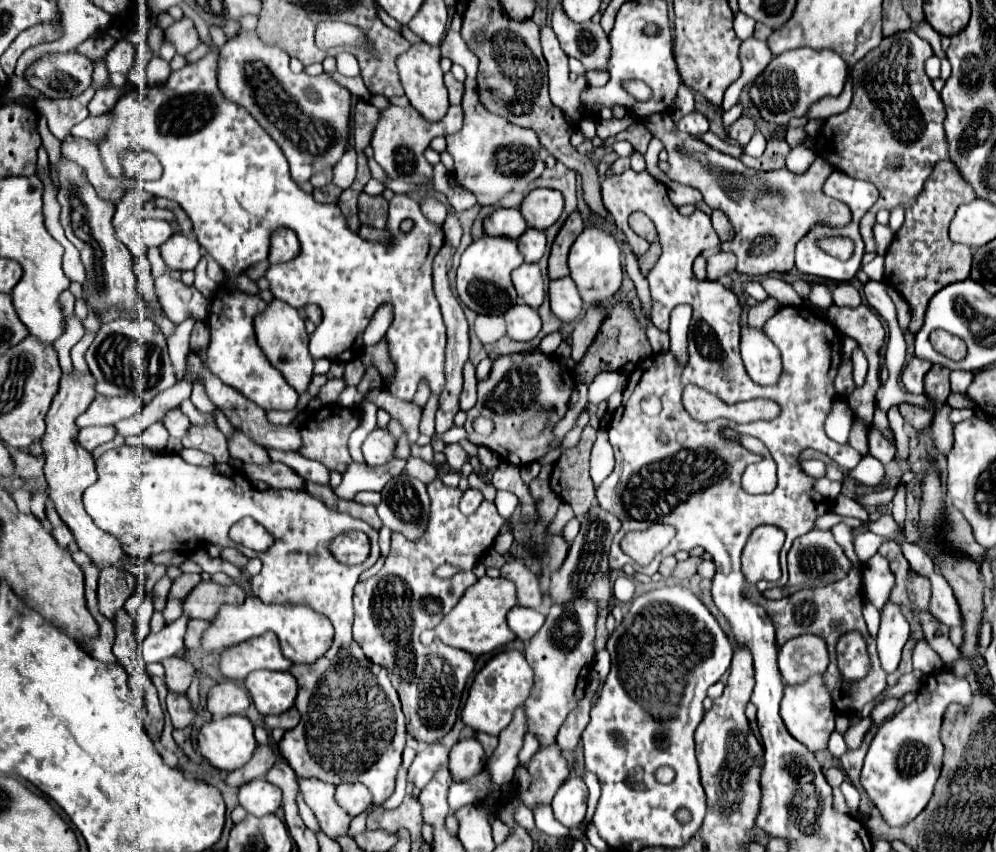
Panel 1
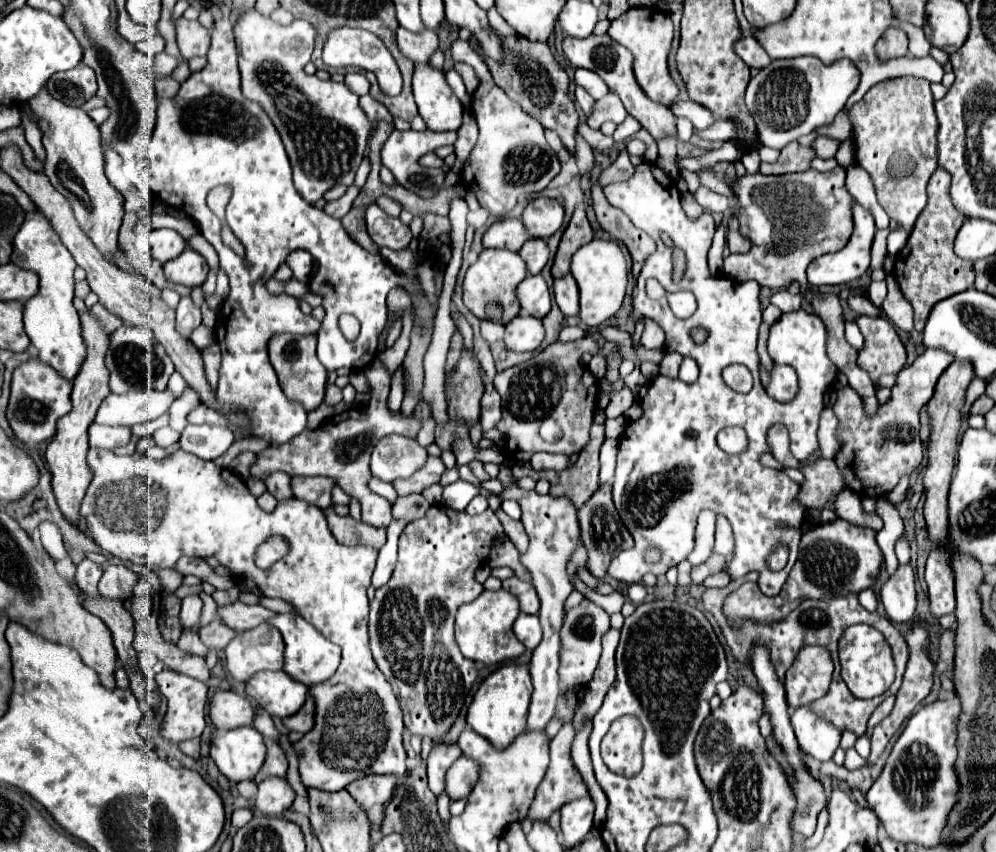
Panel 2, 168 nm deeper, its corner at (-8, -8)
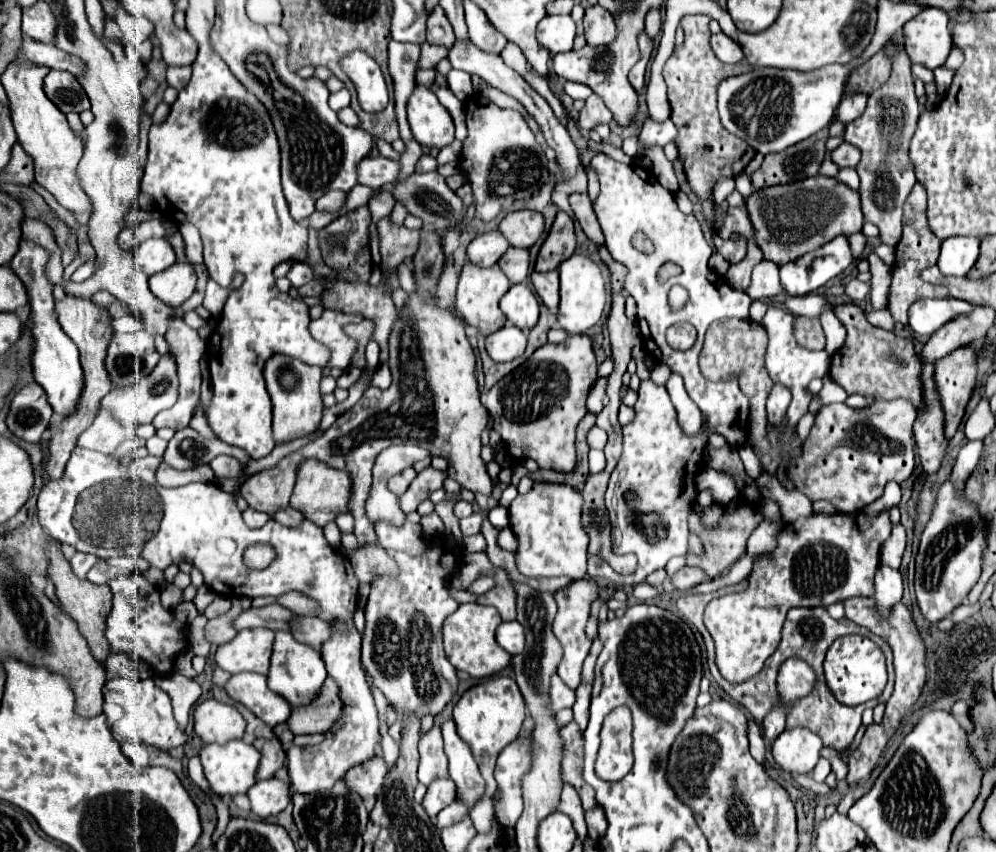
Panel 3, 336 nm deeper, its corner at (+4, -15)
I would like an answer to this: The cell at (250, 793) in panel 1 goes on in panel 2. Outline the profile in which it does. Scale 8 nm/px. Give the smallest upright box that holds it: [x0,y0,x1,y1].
[255,778,295,816]

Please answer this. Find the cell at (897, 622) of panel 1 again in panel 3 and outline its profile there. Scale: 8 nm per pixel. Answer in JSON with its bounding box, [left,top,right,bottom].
[875,565,903,615]

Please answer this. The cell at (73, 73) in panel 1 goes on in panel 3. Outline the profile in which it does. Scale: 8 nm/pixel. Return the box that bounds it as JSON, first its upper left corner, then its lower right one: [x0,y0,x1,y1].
[45,69,91,113]

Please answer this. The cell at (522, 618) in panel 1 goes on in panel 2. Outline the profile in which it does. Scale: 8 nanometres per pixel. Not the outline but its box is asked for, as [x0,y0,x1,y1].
[513,614,543,650]

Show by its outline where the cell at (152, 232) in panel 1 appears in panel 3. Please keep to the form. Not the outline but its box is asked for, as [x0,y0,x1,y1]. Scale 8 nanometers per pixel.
[133,239,175,275]

